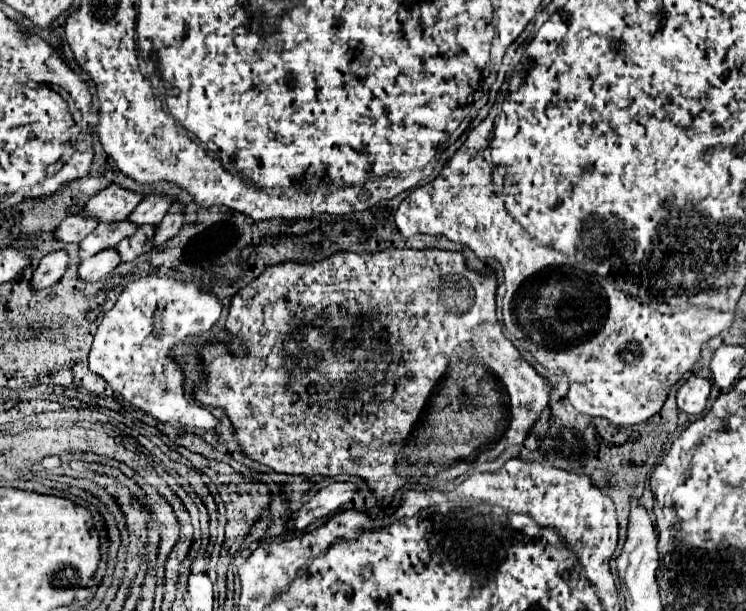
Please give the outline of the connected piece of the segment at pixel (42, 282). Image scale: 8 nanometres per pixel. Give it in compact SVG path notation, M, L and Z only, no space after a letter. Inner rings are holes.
M62 250L44 256L32 274L30 288L38 292L38 290L44 290L44 288L56 284L66 270L66 262L68 262L68 254Z

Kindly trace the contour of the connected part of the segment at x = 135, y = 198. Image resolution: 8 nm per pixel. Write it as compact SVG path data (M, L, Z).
M110 184L106 190L96 194L82 208L82 216L96 218L98 222L122 222L126 216L138 206L142 200L140 194L120 188L118 184Z

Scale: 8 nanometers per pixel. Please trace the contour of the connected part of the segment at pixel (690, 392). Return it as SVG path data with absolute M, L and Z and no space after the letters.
M692 374L676 394L676 404L686 414L702 414L710 396L710 380Z

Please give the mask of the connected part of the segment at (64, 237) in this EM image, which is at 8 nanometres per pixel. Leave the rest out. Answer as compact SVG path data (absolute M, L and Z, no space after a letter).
M72 214L72 216L66 216L58 228L54 230L54 240L58 242L82 242L98 224L92 224L92 220L80 220L80 214Z

